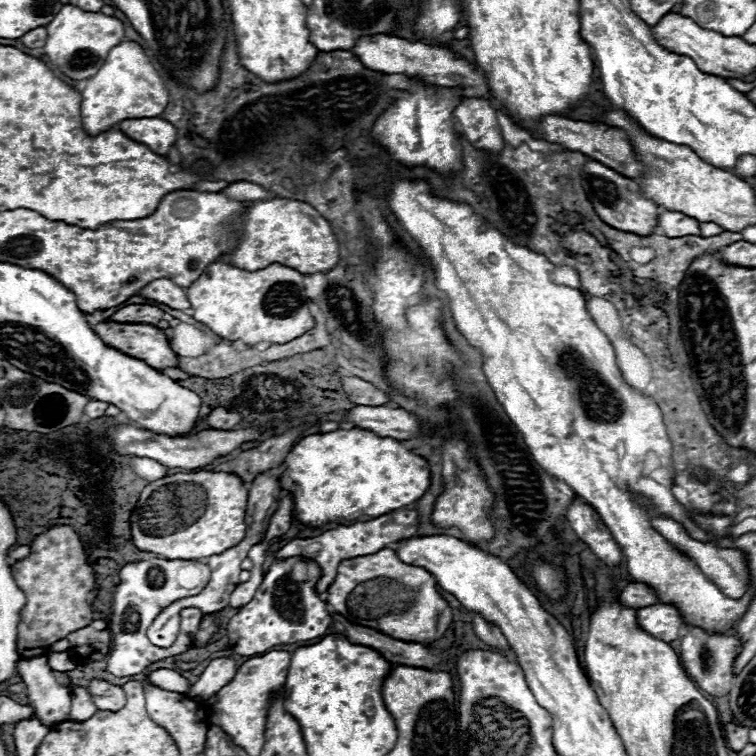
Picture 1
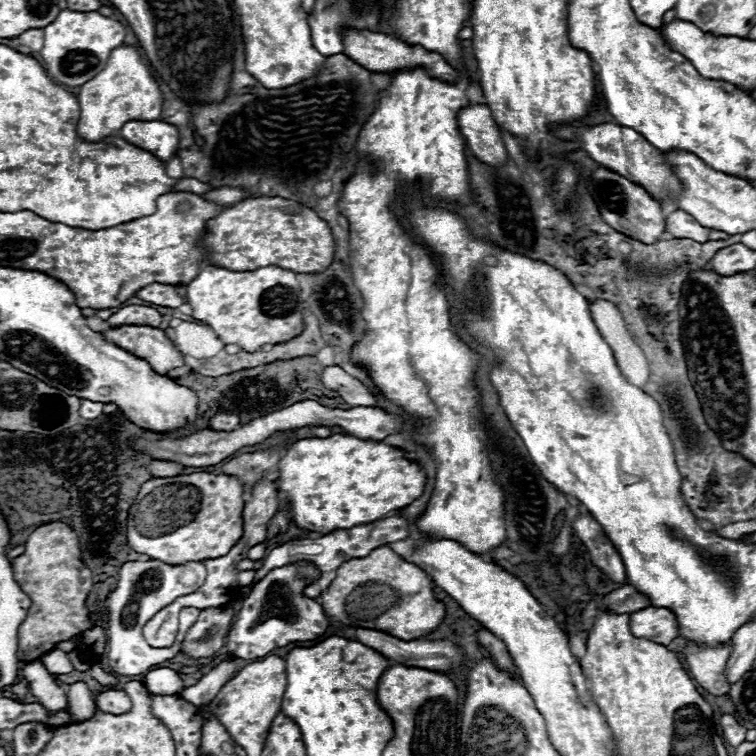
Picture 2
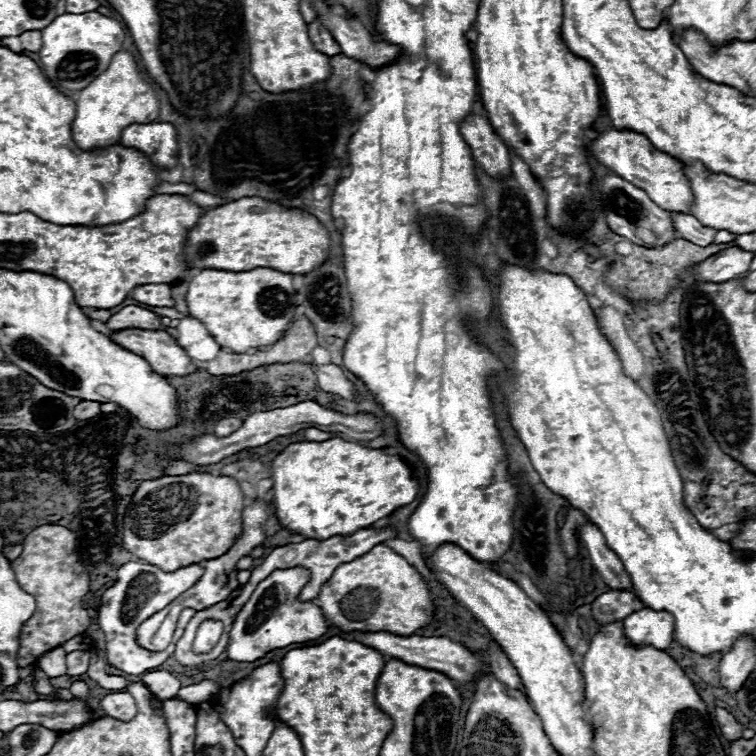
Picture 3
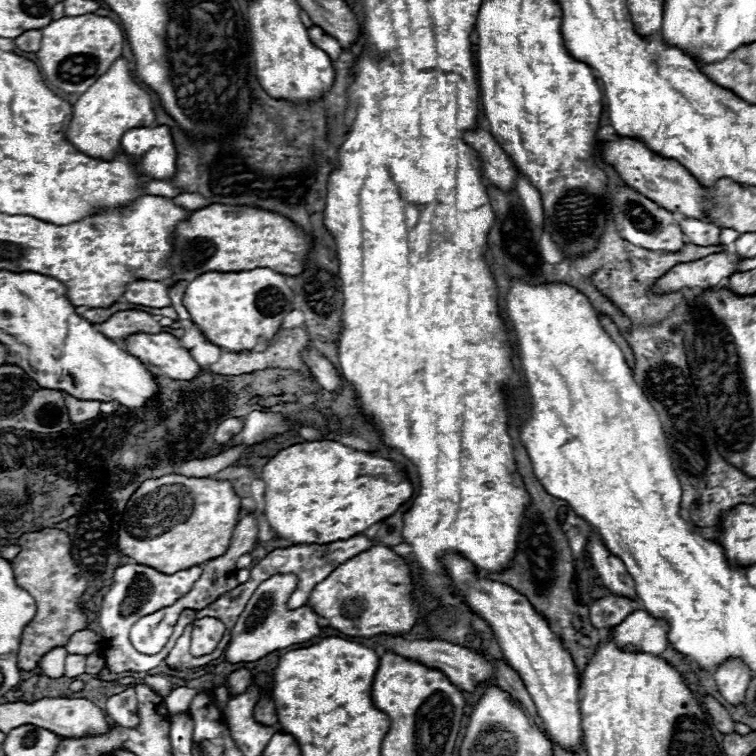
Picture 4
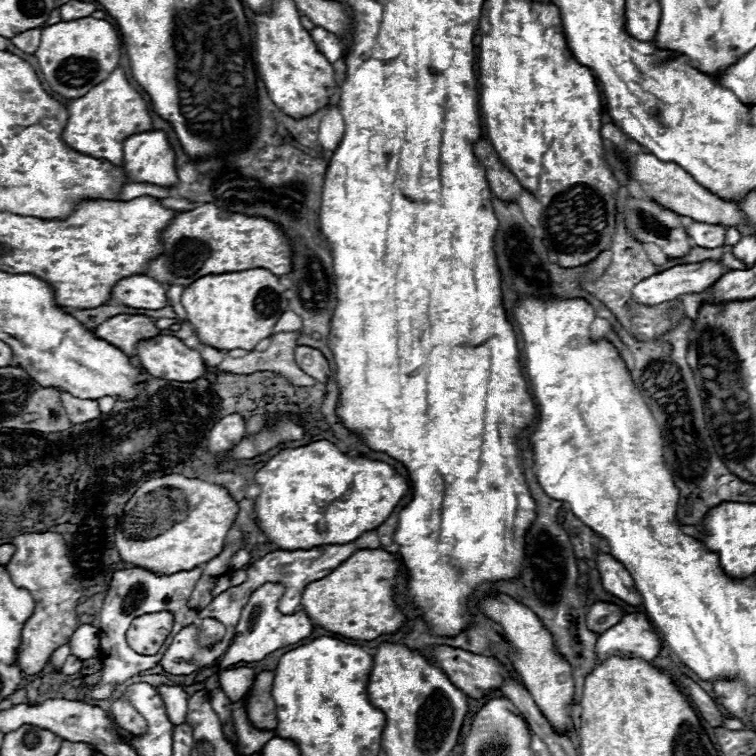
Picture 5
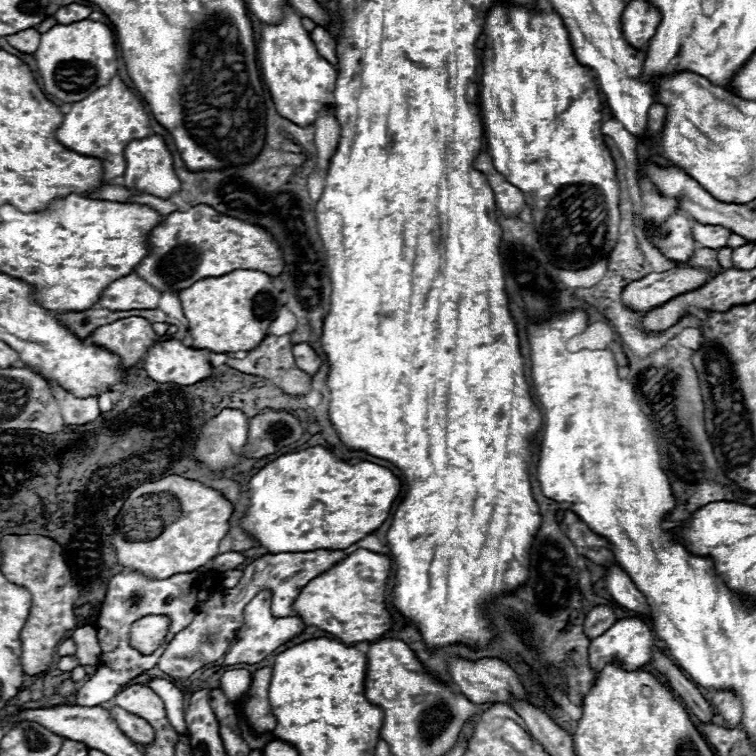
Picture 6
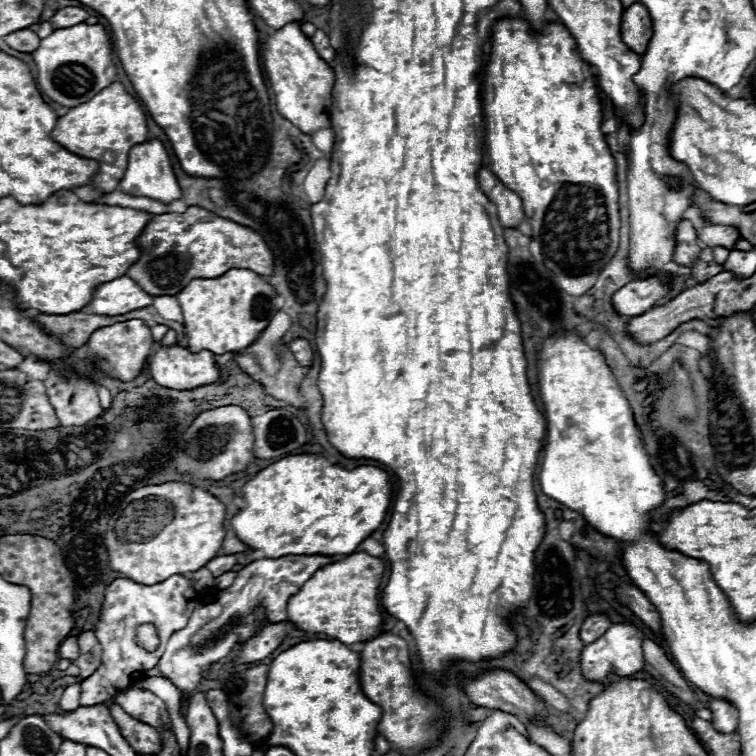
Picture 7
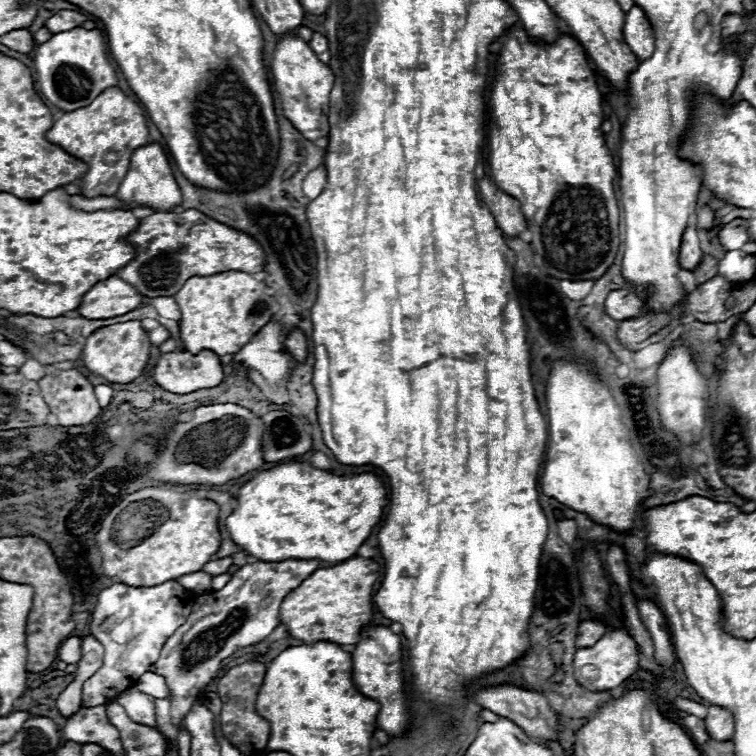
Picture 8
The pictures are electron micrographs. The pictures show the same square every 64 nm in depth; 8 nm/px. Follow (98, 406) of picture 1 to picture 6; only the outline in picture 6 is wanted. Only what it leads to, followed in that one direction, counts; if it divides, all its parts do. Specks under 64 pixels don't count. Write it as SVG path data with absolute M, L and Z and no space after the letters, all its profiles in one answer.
M48 382L48 384L52 388L52 394L56 394L56 402L60 406L60 414L62 414L66 426L70 426L70 424L82 426L100 416L98 396L80 398L80 396L74 396L72 392L64 390L62 386L56 386L56 382Z

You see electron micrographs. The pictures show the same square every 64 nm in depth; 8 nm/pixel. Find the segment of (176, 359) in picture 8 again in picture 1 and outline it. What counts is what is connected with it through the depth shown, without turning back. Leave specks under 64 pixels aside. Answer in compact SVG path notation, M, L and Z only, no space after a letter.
M100 322L94 326L94 332L112 348L144 360L154 370L162 372L164 368L176 368L178 354L168 346L168 338L162 330L152 324L118 324L118 322Z

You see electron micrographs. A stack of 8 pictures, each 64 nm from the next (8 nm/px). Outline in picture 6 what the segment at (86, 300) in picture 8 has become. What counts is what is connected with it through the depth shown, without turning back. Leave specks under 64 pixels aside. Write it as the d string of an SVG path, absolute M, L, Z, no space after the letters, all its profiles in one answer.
M130 274L108 284L96 306L108 306L108 310L150 310L158 306L160 296L142 278Z

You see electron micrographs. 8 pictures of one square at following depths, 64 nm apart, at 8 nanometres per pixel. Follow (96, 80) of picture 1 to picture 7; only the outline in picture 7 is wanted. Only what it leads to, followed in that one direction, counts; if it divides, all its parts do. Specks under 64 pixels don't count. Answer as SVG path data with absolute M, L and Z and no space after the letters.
M114 82L112 86L100 90L100 94L96 94L92 100L70 108L68 114L58 118L50 134L50 138L64 146L68 152L98 162L98 172L92 176L90 186L100 192L114 192L118 188L126 172L130 148L142 144L146 136L148 136L146 114L120 82Z

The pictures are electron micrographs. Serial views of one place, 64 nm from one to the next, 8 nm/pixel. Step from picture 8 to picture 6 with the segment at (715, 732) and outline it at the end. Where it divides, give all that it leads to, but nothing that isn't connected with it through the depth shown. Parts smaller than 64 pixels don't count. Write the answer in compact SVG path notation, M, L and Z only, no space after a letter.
M728 690L714 692L712 698L710 698L710 704L716 710L716 714L726 720L730 730L740 724L740 720L742 720L742 704L740 704L740 698L736 694L732 694Z

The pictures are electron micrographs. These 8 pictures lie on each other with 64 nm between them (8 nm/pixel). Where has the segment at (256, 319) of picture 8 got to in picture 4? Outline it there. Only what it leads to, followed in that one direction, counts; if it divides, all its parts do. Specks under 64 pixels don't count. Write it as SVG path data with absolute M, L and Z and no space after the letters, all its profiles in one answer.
M270 268L244 272L206 272L192 280L182 298L190 320L216 346L232 352L252 350L260 340L270 340L292 310L292 294L284 274Z

